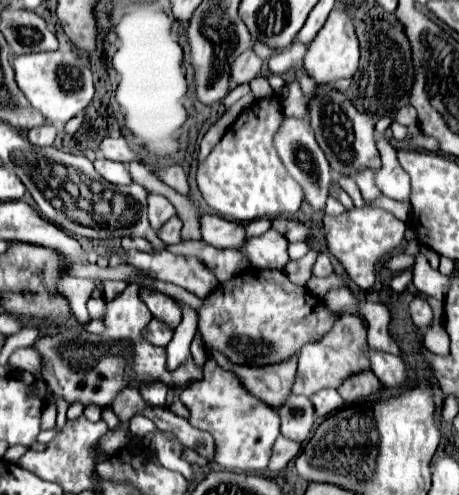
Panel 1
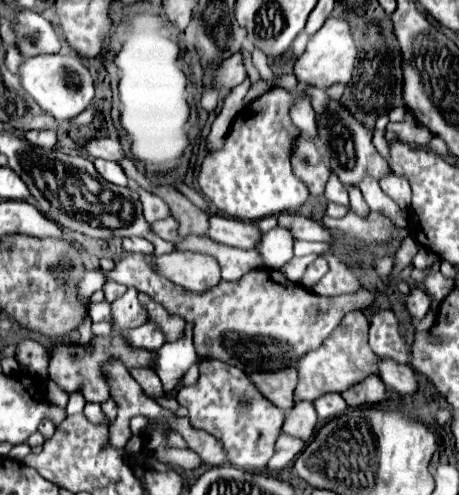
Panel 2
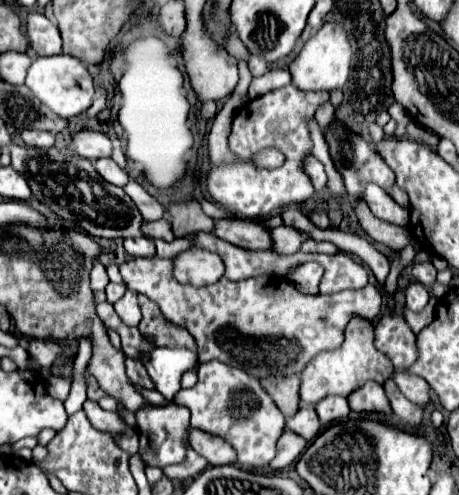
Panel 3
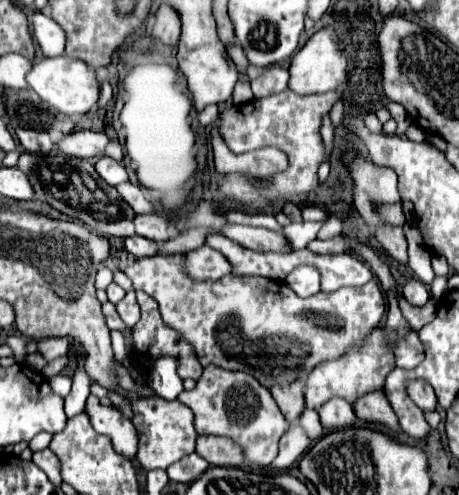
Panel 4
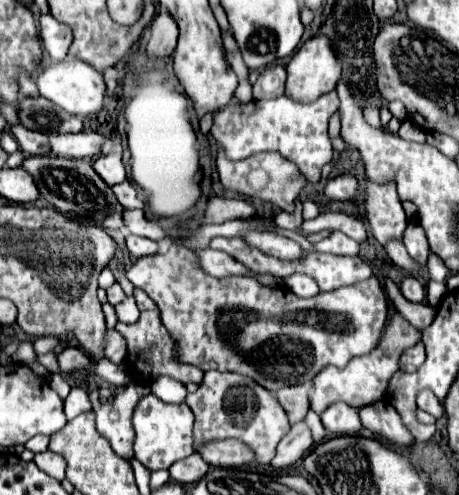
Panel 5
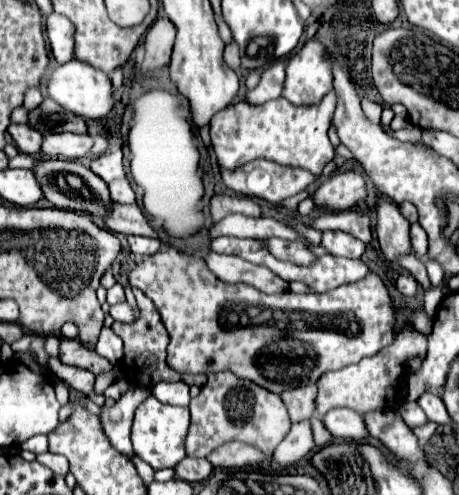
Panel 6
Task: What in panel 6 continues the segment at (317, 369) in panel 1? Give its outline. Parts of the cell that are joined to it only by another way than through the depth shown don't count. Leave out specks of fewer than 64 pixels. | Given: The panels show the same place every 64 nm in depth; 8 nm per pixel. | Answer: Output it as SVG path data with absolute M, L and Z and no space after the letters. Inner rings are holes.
M402 324L400 330L394 332L394 342L380 350L370 358L362 358L358 364L350 364L336 372L326 372L318 380L318 396L316 396L316 412L324 416L330 408L346 406L356 410L358 414L366 414L370 410L386 408L396 398L396 384L404 380L404 364L412 356L426 356L426 336L414 330L408 324Z

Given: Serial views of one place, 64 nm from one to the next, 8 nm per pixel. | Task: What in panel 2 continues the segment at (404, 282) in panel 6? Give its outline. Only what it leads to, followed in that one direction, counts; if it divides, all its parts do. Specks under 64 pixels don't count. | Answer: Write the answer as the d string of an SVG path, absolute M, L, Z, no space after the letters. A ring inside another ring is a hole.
M414 288L410 292L410 298L408 298L406 306L408 306L408 312L412 314L412 318L422 320L428 314L428 310L430 310L430 298L428 298L428 294L424 290Z

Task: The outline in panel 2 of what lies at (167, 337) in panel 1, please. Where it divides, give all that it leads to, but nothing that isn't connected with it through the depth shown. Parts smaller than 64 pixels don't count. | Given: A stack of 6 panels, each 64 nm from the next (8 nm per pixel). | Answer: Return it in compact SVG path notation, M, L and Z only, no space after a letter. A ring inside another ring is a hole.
M146 322L144 326L136 328L136 330L128 330L124 332L124 336L130 340L132 346L136 348L146 348L146 350L156 350L166 342L166 336L160 328L156 328L156 324Z

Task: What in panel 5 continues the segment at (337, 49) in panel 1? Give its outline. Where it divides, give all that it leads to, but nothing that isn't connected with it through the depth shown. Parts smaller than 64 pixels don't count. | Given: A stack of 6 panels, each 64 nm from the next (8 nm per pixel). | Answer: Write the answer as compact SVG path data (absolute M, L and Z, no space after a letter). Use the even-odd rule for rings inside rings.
M316 34L306 40L300 50L292 56L286 66L288 80L286 80L286 94L296 102L312 102L326 92L332 92L342 78L342 62L338 60L332 42L326 34Z

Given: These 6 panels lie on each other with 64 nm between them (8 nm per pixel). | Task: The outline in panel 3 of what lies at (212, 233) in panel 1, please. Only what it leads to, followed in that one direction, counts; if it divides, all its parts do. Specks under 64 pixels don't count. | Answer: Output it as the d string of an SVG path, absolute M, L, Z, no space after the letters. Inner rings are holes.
M220 218L214 222L214 234L246 250L268 250L268 228L254 220Z

